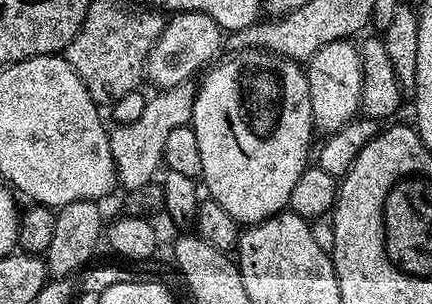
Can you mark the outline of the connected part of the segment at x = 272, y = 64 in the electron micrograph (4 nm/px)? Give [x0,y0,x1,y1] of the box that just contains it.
[191,50,315,224]

